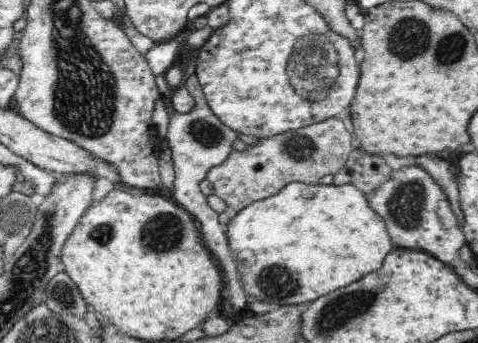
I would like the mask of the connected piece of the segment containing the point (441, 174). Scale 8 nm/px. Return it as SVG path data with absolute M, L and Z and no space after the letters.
M426 155L418 156L416 158L418 165L425 168L425 170L440 184L440 188L444 189L444 193L448 195L458 219L460 219L460 226L462 226L462 211L459 209L457 201L458 187L457 178L452 172L452 164L443 158L426 157Z

